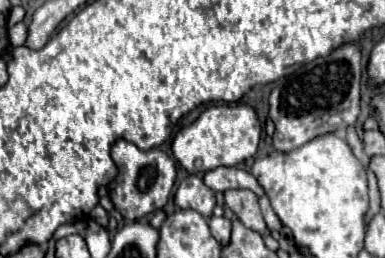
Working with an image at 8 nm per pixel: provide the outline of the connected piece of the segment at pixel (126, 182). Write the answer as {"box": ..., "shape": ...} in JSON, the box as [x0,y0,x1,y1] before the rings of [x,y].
{"box":[110,140,176,220],"shape":[[[118,140],[112,146],[112,160],[118,168],[118,178],[116,178],[114,190],[110,192],[110,198],[116,206],[116,210],[126,220],[138,220],[138,218],[166,206],[166,202],[172,194],[174,182],[176,182],[176,164],[168,154],[164,154],[160,148],[142,152],[134,144],[130,144],[126,140]]]}

